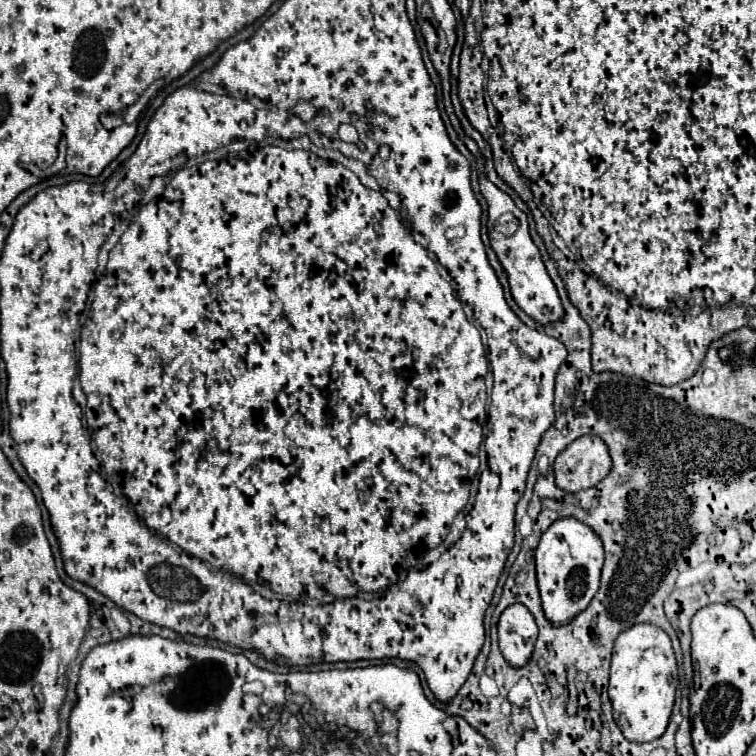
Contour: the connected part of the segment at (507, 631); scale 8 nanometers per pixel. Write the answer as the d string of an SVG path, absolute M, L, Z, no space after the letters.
M514 603L504 609L498 621L498 639L500 651L510 665L522 667L528 663L536 637L538 629L534 617L522 603Z

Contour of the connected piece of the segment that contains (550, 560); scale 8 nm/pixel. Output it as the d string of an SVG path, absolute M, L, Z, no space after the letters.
M558 519L548 527L548 531L540 539L540 545L536 547L536 575L544 615L554 627L570 623L580 611L590 605L592 597L598 591L602 563L602 541L588 525L576 519Z

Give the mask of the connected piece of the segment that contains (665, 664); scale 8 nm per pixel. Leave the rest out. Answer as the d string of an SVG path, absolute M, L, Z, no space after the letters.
M638 623L624 629L614 641L612 667L609 673L608 695L612 701L614 721L622 735L634 743L648 743L668 727L668 719L674 707L674 673L678 665L674 659L670 637L656 625Z

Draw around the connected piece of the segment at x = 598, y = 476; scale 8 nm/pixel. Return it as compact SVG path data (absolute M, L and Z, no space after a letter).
M594 435L572 441L554 461L554 479L562 491L576 493L602 481L612 467L608 447Z

